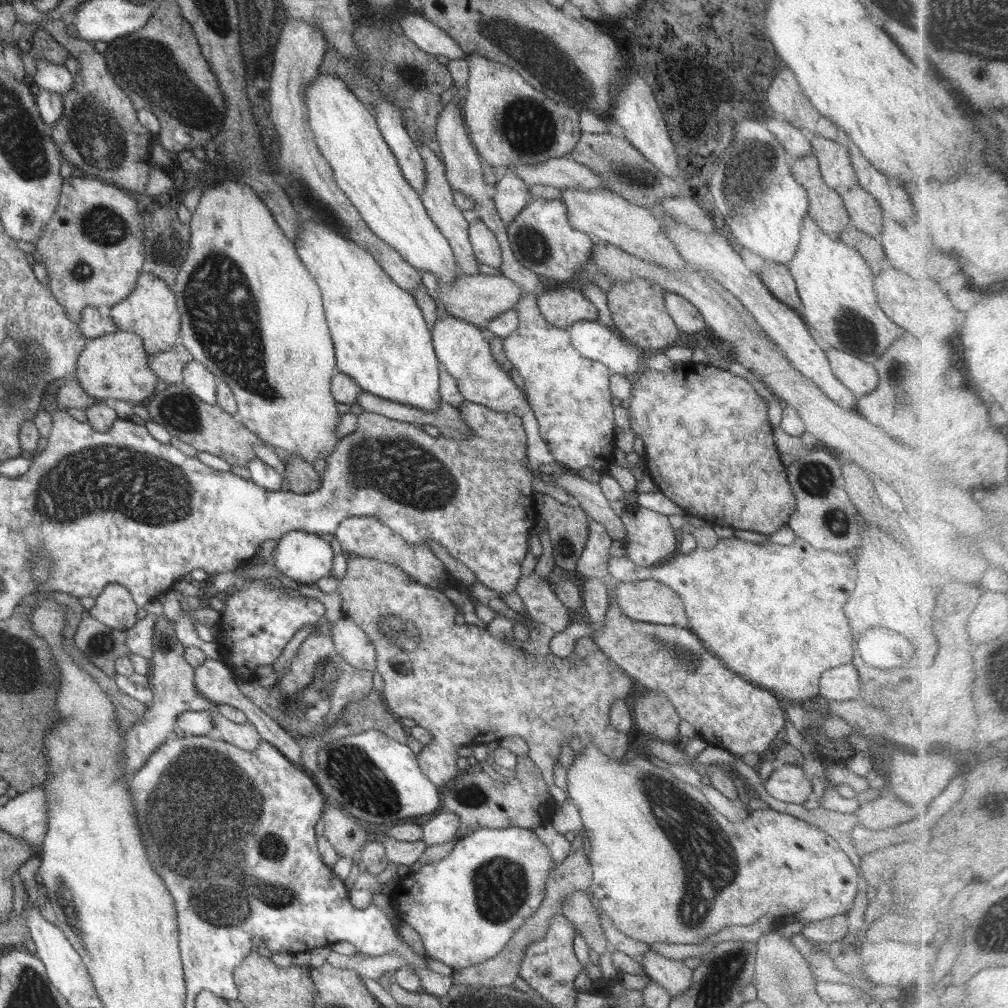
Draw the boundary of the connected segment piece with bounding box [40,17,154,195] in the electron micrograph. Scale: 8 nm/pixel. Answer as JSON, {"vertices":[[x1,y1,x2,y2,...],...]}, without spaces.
{"vertices":[[44,17,40,23,40,28,47,30,80,63,80,71,73,74,76,81,74,87,63,96,64,113,62,113,62,118,52,125,51,137,54,144,62,153,66,154,68,162,77,166,85,174,94,174,98,179,143,195,146,192,151,169,150,164,152,164,149,149,154,144,153,134,138,121,138,111,132,105,132,101,128,99,128,94,114,82,114,74,110,74,108,67,106,67,104,53,98,53,83,38,69,36,66,21]]}

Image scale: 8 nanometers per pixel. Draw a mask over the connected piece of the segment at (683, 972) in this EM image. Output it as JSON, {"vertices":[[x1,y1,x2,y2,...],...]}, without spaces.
{"vertices":[[646,951,637,959,647,976,666,989,672,997,691,987,693,969,685,965,683,960,666,958,654,951]]}

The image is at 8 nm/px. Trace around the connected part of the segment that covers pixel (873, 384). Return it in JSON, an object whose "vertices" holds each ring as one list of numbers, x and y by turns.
{"vertices":[[816,334,814,339,827,354,834,376,858,398,878,388,879,374,873,364,831,347]]}

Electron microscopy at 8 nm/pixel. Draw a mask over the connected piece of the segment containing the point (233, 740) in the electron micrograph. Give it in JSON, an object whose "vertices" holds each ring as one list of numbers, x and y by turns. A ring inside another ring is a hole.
{"vertices":[[218,715,213,717,213,723,222,735,222,740,246,752,254,752,261,744,262,738,257,728,248,720,244,724,236,724,225,716]]}

